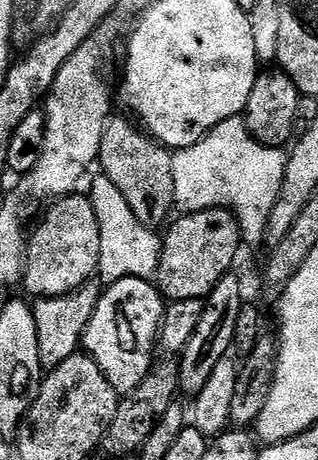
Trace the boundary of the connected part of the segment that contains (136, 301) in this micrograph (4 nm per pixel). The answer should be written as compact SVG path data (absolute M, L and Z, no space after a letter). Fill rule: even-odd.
M128 278L111 283L101 293L94 316L84 333L82 343L83 349L102 368L106 380L121 396L132 394L142 384L142 380L147 374L151 374L154 369L152 363L152 353L157 353L158 339L160 336L160 325L164 322L164 311L166 309L165 299L159 290L149 279L146 278Z

